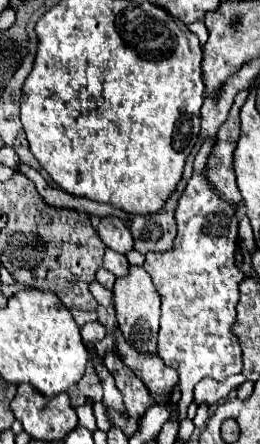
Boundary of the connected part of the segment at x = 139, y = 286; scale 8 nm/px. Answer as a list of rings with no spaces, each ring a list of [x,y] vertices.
[[[130,266],[130,274],[126,278],[118,278],[114,284],[114,310],[116,322],[124,336],[124,340],[138,352],[156,354],[156,338],[158,338],[158,322],[160,322],[160,298],[152,286],[152,278],[144,272],[144,268]]]

